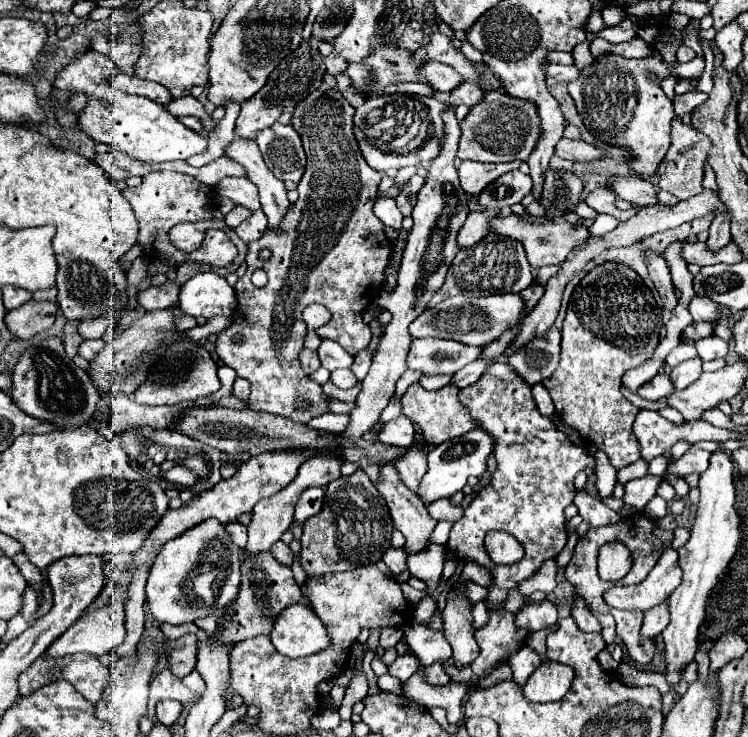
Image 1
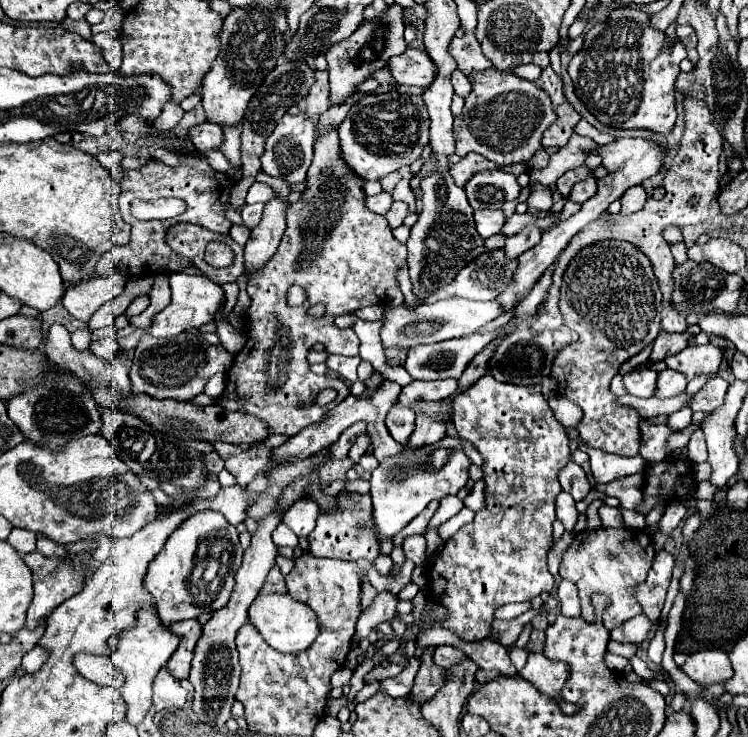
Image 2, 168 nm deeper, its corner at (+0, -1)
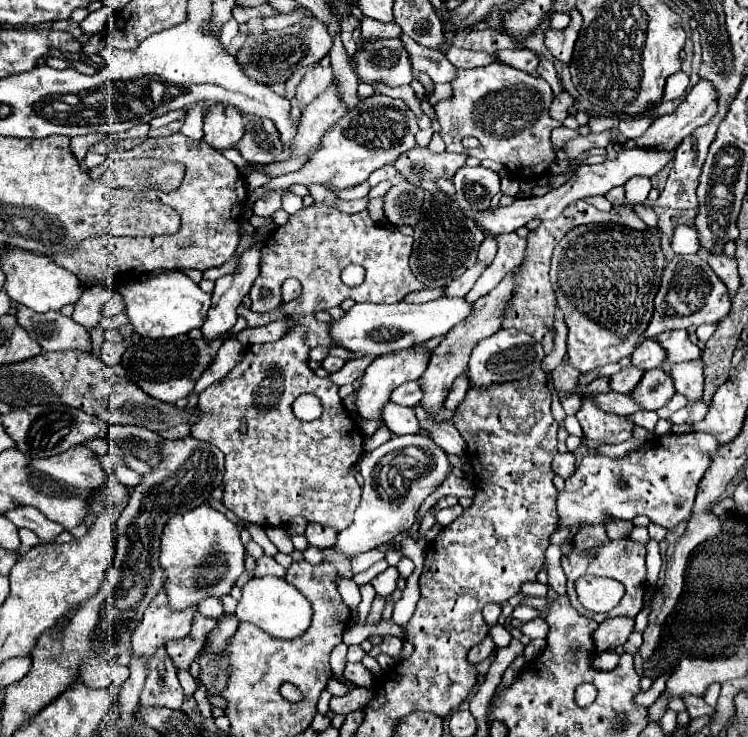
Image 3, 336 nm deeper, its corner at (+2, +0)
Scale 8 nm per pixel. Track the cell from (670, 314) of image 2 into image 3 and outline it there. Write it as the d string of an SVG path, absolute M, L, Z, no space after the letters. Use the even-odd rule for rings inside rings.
M685 330L663 332L661 336L657 336L657 342L661 344L661 348L667 354L661 364L661 370L665 374L671 374L671 366L679 362L693 362L693 360L699 360L701 356L701 348L689 340L689 334Z

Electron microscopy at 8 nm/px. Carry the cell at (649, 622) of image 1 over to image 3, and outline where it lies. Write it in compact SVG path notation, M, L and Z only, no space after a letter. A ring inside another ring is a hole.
M625 616L603 620L599 624L599 628L593 632L595 648L601 652L601 650L623 646L627 642L629 634L633 632L633 626L635 626L633 618L625 618Z

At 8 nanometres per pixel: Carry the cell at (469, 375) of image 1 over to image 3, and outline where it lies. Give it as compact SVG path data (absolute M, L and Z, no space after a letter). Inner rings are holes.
M405 382L391 392L391 402L399 404L399 406L415 406L415 404L419 404L421 398L423 398L421 388L415 382Z

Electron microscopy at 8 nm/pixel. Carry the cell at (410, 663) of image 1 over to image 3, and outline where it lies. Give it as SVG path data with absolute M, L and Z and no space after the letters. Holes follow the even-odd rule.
M347 664L343 678L355 686L373 686L373 674L363 664Z

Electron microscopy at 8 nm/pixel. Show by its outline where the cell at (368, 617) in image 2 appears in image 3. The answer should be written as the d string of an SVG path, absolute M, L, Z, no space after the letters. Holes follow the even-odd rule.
M387 568L385 572L377 574L377 576L371 580L371 584L373 584L373 588L375 588L375 592L377 592L379 596L387 598L387 596L393 594L393 590L397 588L397 586L395 586L397 578L399 578L397 568Z

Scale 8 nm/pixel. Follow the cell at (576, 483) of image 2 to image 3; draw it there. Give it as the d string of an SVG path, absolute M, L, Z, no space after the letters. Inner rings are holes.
M571 452L557 454L553 458L553 470L555 470L555 474L559 474L563 478L569 478L573 474L573 468L575 468L575 458L573 458Z

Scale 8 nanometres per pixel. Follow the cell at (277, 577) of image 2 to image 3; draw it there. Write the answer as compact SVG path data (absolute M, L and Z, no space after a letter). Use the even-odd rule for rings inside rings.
M263 556L261 560L257 560L255 566L255 576L285 576L285 568L279 566L271 556Z

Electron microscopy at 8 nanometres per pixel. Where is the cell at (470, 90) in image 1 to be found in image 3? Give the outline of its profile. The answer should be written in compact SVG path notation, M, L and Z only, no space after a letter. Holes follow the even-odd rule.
M399 34L399 40L403 42L405 50L409 52L413 72L425 72L433 82L451 82L455 76L453 64L445 58L439 50L429 50L415 40L411 40L407 34Z

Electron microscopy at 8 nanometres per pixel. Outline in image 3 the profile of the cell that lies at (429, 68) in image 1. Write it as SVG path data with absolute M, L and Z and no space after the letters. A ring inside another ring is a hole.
M399 40L365 42L353 56L353 72L365 84L383 84L389 88L409 84L413 80L409 54Z

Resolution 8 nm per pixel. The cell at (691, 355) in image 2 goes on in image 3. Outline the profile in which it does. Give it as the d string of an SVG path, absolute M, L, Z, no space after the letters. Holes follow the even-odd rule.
M697 360L693 364L677 364L677 368L673 368L673 384L689 404L699 402L703 394L703 362Z

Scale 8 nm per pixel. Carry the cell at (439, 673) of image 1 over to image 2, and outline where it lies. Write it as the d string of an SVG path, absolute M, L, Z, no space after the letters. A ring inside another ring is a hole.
M449 645L437 647L435 655L433 655L435 665L439 665L439 667L449 667L451 663L457 663L459 657L465 657L465 653L459 651L459 649L455 649L455 647L449 647Z

